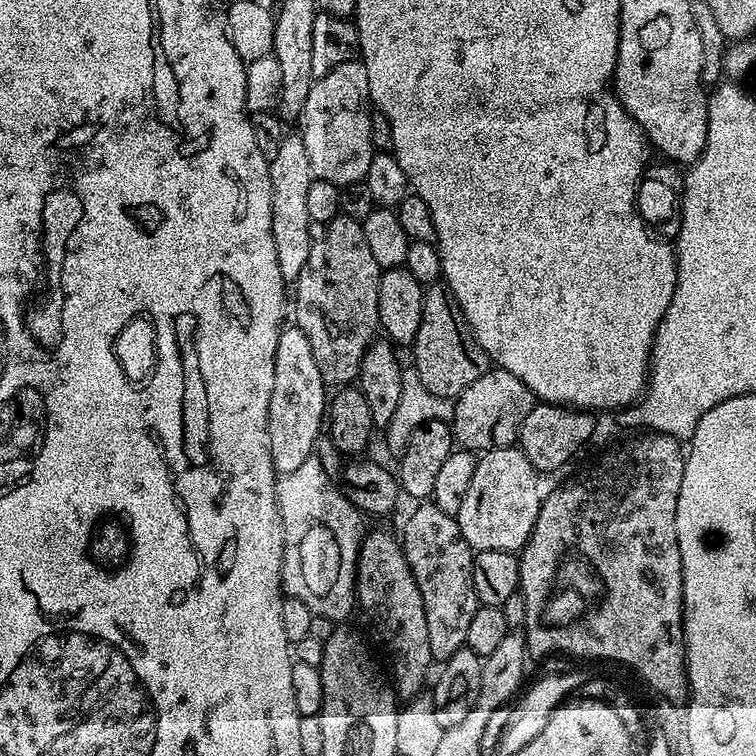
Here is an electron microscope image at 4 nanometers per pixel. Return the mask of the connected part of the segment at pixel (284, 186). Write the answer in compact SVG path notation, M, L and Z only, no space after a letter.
M300 134L285 135L282 146L278 146L278 154L274 154L274 158L268 162L268 169L272 187L272 233L278 270L282 270L285 282L295 282L306 266L306 258L314 243L312 219L310 214L306 214L306 190L310 190L310 182L314 177Z

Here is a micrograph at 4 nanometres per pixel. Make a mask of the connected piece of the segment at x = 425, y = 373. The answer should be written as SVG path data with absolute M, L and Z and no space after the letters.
M440 282L431 285L424 293L422 326L418 326L418 334L412 339L410 351L416 359L414 371L419 374L422 386L438 398L452 400L462 395L466 386L478 382L478 378L490 370L486 350L478 346L458 302Z

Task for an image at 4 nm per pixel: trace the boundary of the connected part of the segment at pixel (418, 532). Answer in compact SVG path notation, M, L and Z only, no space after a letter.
M420 502L413 508L416 509L409 514L404 524L402 543L406 562L410 562L410 570L422 594L430 654L433 661L443 662L467 645L466 634L470 630L470 621L482 606L474 590L474 549L468 545L466 538L462 538L462 530L455 516L438 510L438 506L431 502Z

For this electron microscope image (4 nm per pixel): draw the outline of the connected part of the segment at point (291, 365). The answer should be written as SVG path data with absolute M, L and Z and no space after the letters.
M285 326L280 331L278 350L274 350L274 384L270 390L270 410L268 411L268 445L270 458L274 462L277 473L298 470L302 462L313 459L312 443L322 433L322 421L326 416L326 385L318 370L318 362L314 362L314 354L310 350L310 341L302 330L295 326Z

